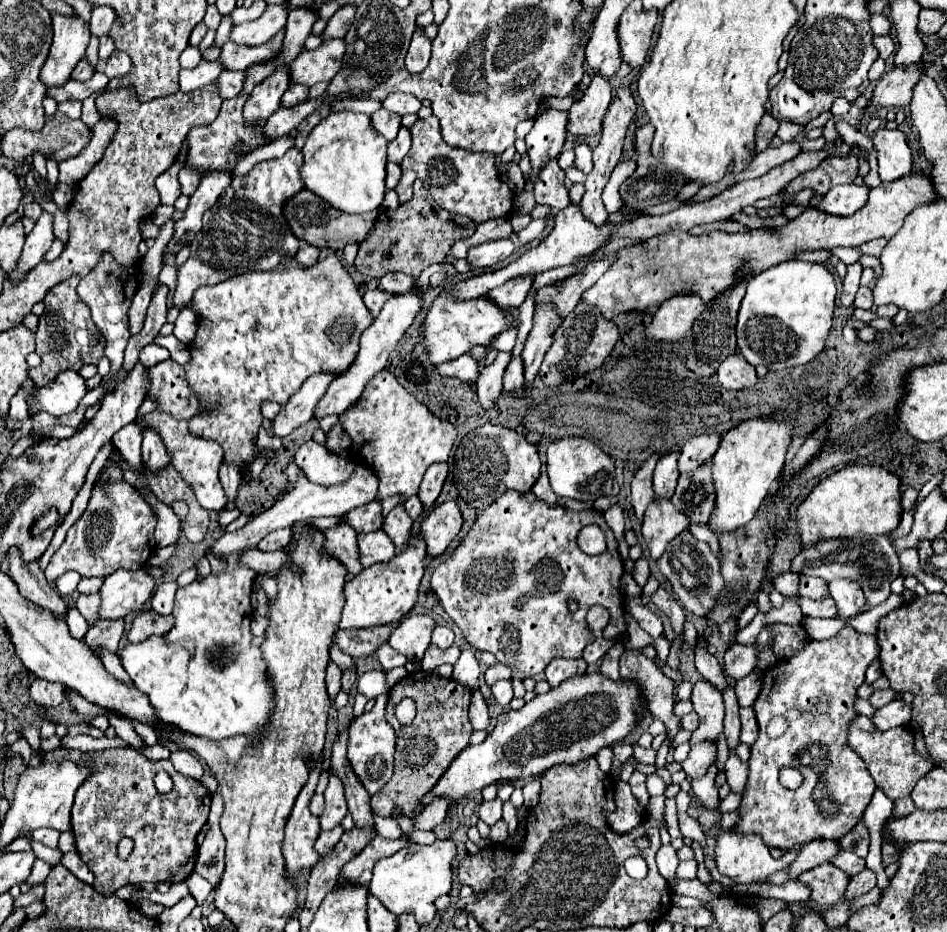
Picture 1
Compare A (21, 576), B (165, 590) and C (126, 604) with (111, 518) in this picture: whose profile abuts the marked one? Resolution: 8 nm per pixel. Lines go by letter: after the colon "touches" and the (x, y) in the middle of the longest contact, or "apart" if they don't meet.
A: touches (47, 579)
B: apart
C: touches (124, 568)

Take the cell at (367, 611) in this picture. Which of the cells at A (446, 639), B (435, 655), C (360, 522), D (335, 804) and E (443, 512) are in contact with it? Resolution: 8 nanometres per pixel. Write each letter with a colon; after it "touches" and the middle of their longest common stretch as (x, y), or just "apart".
A: apart
B: apart
C: apart
D: apart
E: touches (425, 547)

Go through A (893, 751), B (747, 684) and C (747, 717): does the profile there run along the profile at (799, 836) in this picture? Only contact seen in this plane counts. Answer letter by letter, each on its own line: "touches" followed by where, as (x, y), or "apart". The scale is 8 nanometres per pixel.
A: touches (857, 753)
B: touches (760, 690)
C: touches (757, 724)

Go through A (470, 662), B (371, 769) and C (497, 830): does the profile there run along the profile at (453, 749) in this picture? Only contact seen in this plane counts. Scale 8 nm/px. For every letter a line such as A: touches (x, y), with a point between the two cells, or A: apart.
A: touches (461, 683)
B: touches (394, 735)
C: apart

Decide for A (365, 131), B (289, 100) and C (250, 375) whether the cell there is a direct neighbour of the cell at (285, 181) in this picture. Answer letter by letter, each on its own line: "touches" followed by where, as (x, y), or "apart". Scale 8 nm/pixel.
A: touches (299, 169)
B: apart
C: touches (241, 273)

